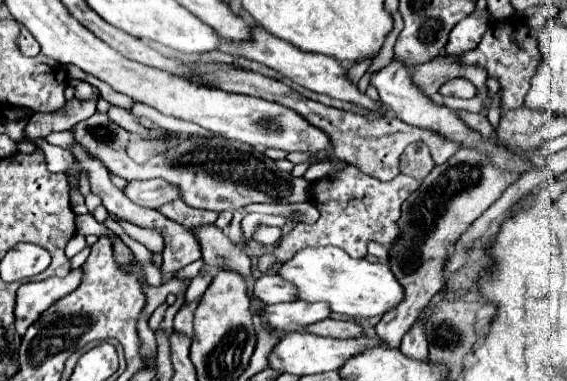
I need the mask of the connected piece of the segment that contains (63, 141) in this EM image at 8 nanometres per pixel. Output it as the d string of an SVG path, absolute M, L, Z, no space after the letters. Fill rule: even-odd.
M54 132L54 134L48 134L46 140L54 146L60 146L60 148L70 148L70 144L74 142L70 132Z

